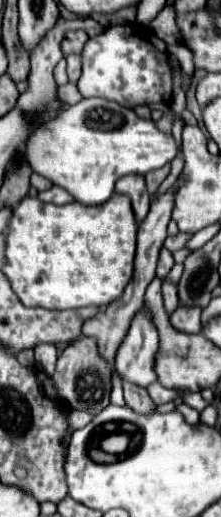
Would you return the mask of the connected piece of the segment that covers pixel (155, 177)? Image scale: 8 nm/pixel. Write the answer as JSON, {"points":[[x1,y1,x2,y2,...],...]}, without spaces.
{"points":[[165,165,163,169,155,169,155,171,151,171,151,173,145,175,145,179,147,179,147,189,149,189,151,195,155,195,155,191,157,191,159,185,163,183,163,179,169,175,169,171,171,171,171,165]]}

